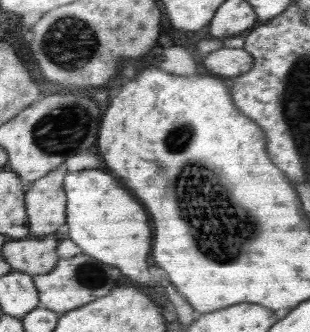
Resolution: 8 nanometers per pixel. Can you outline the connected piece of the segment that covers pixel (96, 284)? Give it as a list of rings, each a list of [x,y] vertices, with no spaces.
[[[78,254],[69,259],[59,259],[55,270],[34,277],[39,289],[39,306],[50,309],[59,315],[82,307],[96,299],[103,298],[116,288],[114,268],[86,254]]]

